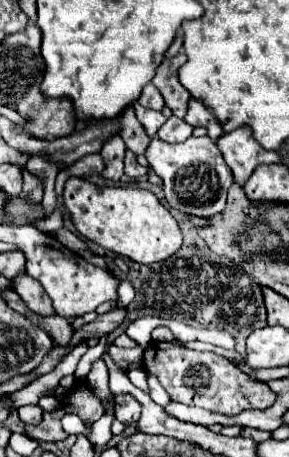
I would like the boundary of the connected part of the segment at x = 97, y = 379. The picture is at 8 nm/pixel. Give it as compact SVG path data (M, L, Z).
M103 359L91 365L91 371L87 375L87 385L91 385L89 389L103 401L105 415L113 415L113 393L109 389L109 369Z

